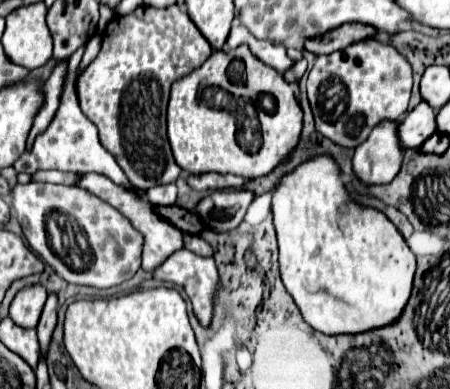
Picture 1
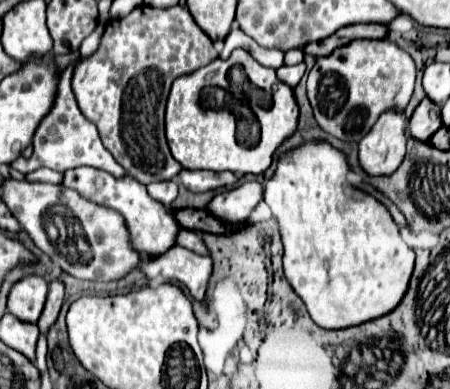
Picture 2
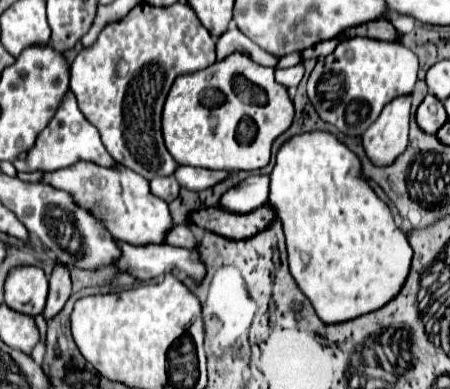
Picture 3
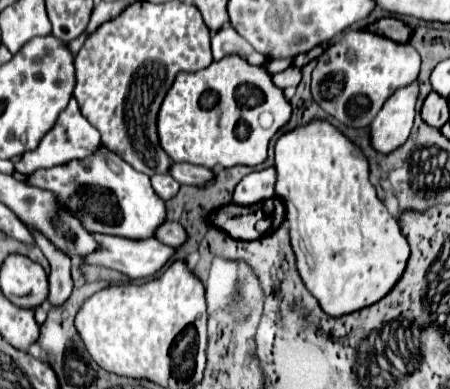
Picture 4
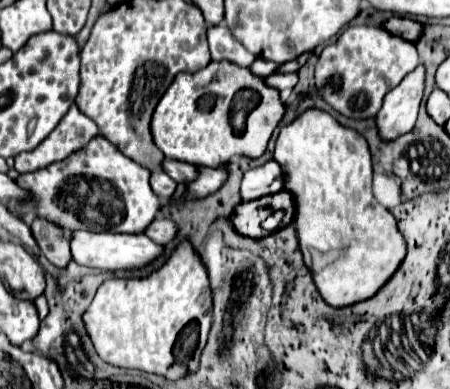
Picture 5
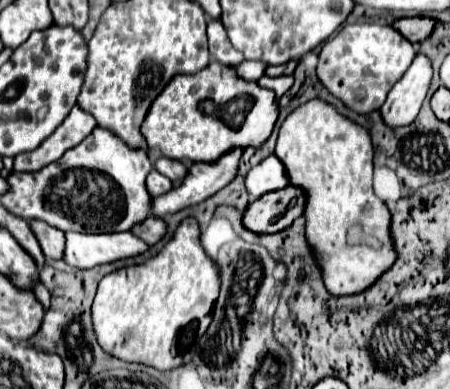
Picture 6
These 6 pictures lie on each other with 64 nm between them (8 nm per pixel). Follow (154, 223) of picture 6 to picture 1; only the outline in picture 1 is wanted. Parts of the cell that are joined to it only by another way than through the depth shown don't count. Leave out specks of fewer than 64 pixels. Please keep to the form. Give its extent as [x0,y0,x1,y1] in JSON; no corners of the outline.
[184,234,212,256]

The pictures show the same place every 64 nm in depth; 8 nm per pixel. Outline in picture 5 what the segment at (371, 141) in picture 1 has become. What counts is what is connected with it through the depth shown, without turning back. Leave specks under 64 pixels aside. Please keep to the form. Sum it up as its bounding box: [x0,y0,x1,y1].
[376,64,424,142]

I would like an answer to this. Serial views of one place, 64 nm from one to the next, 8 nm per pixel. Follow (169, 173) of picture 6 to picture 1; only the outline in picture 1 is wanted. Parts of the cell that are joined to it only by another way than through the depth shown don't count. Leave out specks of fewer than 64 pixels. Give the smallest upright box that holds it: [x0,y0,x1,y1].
[188,174,244,192]

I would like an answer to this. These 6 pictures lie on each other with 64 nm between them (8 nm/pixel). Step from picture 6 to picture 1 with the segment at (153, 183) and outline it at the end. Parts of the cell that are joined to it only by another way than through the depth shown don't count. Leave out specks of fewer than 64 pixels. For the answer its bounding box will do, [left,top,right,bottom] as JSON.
[148,184,176,206]

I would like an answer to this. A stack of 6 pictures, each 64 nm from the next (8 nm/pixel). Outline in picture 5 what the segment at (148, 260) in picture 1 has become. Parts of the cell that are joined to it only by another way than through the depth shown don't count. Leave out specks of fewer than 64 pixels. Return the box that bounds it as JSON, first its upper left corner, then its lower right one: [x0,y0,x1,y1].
[16,136,160,234]

